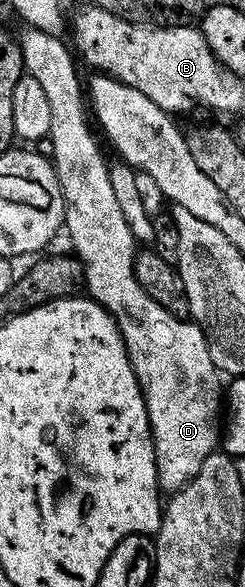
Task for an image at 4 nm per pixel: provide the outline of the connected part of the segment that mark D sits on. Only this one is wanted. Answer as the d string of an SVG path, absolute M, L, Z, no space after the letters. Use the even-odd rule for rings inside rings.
M24 28L22 37L18 38L23 52L23 68L26 76L37 79L41 83L45 96L49 98L49 111L53 111L51 132L53 162L56 177L59 180L61 191L66 205L65 233L71 236L71 245L74 256L83 262L83 279L86 296L97 302L101 308L111 314L113 320L123 336L123 345L131 360L133 371L137 375L137 383L143 392L145 407L151 424L153 447L155 448L155 462L157 463L157 479L160 490L176 491L185 487L189 479L201 471L201 463L209 459L209 455L216 452L221 441L221 389L219 393L220 370L215 368L213 359L209 355L207 338L202 328L194 320L174 317L161 303L157 303L137 283L135 278L135 255L137 242L133 231L125 221L124 212L113 193L110 182L109 161L103 158L103 149L99 146L100 138L89 120L89 109L85 104L85 89L79 86L79 77L75 74L75 61L72 50L59 42L58 36L43 33L39 29Z

